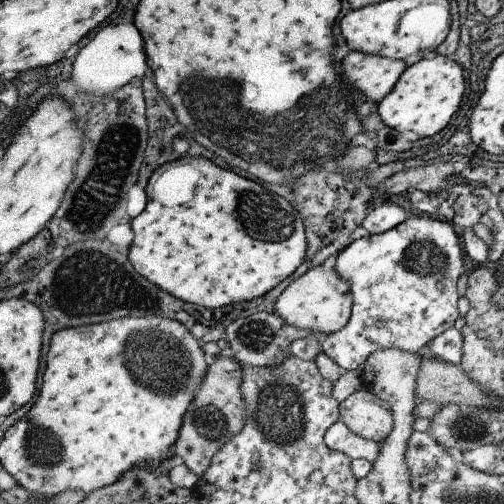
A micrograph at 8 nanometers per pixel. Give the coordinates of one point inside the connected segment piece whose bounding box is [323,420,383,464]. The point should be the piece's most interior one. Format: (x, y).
(339, 437)

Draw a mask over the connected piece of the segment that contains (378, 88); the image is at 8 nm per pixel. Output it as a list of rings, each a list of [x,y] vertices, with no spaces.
[[[349,52],[341,60],[343,78],[349,86],[355,88],[355,94],[363,94],[367,100],[379,104],[387,98],[393,86],[399,82],[405,72],[405,62],[389,60],[371,54]]]

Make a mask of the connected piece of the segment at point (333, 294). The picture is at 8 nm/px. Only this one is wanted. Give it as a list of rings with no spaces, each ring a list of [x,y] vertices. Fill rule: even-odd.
[[[321,266],[311,268],[299,280],[291,282],[285,292],[279,294],[277,302],[273,304],[273,312],[283,318],[285,324],[309,332],[309,334],[319,334],[319,336],[329,336],[339,330],[343,330],[349,324],[351,318],[351,308],[353,308],[353,294],[351,288],[345,280],[337,280],[337,274],[333,270],[325,272]]]

